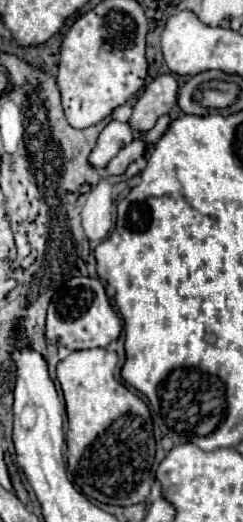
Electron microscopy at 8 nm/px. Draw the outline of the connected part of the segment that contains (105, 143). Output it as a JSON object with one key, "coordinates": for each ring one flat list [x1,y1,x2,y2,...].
{"coordinates":[[111,120,103,132,99,134,99,140,97,140,97,146,95,150,91,152,89,156,89,162,95,166,95,168,105,168,109,164,109,160,123,148,127,146,129,142,133,140,133,130,127,122,117,122,117,120]]}

